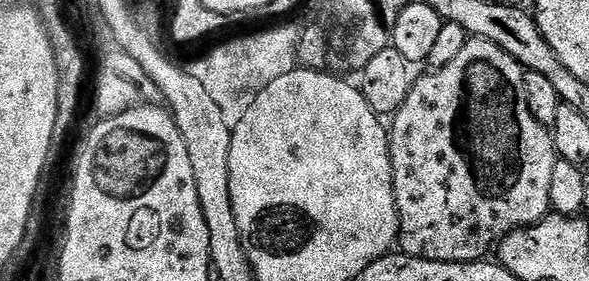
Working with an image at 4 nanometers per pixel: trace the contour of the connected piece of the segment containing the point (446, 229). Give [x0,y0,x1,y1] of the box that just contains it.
[388,37,558,262]

